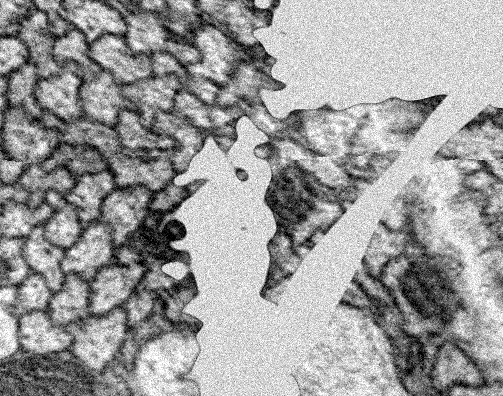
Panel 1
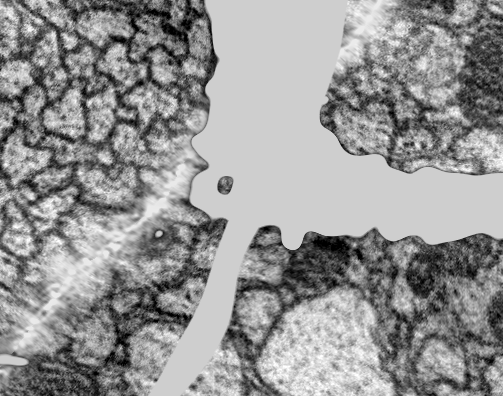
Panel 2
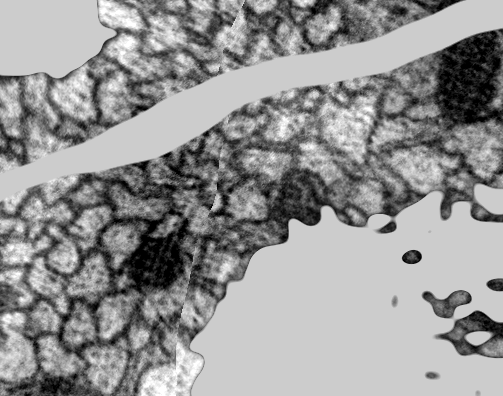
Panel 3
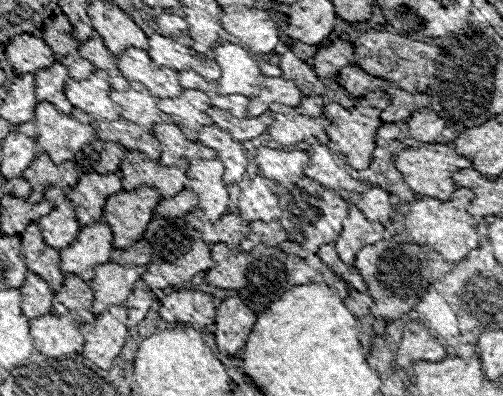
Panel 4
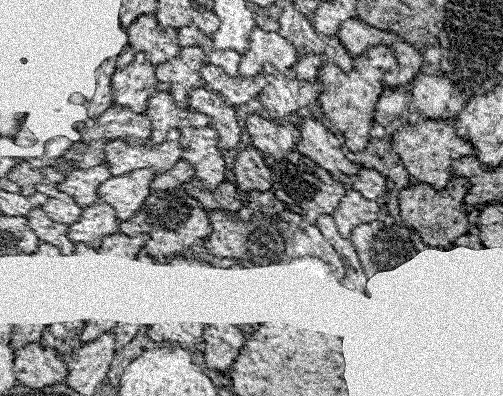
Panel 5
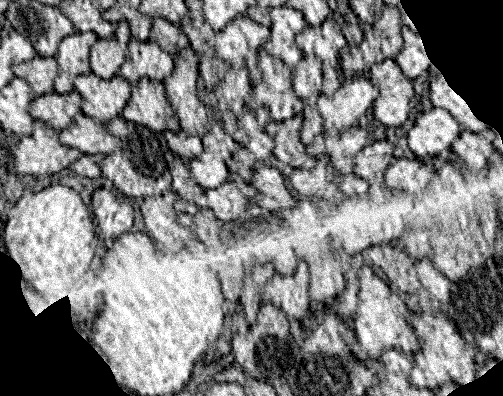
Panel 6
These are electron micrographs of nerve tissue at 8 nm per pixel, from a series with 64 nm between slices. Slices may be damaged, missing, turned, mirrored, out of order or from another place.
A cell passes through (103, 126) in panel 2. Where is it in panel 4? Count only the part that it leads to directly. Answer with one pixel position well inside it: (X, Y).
(140, 108)

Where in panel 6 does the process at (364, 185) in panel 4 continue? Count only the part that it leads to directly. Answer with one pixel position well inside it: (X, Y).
(302, 218)

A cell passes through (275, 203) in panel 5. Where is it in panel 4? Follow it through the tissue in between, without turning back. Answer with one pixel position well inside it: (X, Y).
(273, 234)

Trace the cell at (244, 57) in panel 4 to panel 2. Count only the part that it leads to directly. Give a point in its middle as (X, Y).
(200, 44)

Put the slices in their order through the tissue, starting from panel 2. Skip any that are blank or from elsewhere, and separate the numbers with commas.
2, 6, 3, 1, 5, 4

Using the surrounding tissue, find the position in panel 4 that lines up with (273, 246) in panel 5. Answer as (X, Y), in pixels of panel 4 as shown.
(272, 277)

